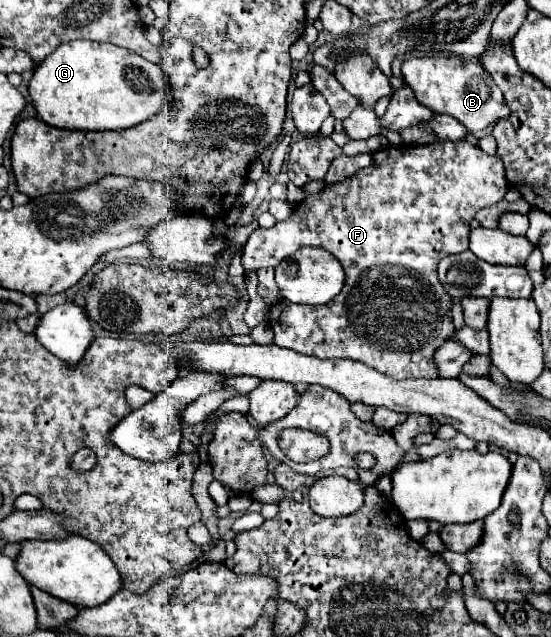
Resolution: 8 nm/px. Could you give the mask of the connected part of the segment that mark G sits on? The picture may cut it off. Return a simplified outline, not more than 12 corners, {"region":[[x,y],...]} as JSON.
{"region":[[68,41],[28,93],[58,129],[120,131],[172,99],[156,63]]}

